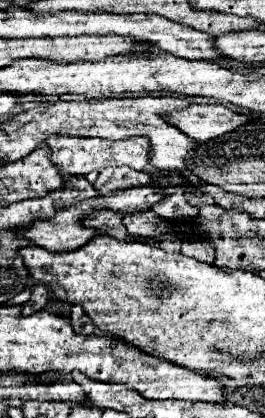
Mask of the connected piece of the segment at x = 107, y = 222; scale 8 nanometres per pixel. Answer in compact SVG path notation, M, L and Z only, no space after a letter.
M104 209L96 212L96 217L90 219L88 225L94 225L96 229L112 229L112 235L116 239L132 239L122 224L123 213L114 213L112 210Z

